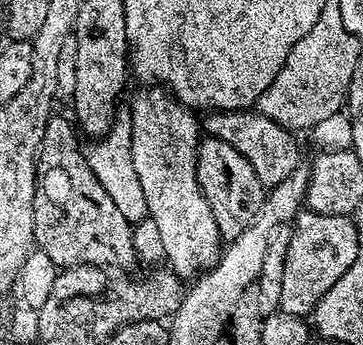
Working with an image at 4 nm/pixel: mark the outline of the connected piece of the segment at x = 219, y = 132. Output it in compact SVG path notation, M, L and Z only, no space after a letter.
M252 109L213 112L208 116L210 118L204 119L203 122L204 133L210 138L227 140L227 144L231 144L243 156L247 156L248 163L255 168L255 174L266 188L283 184L283 180L298 173L301 146L297 143L298 135L294 131L275 124L275 120Z

